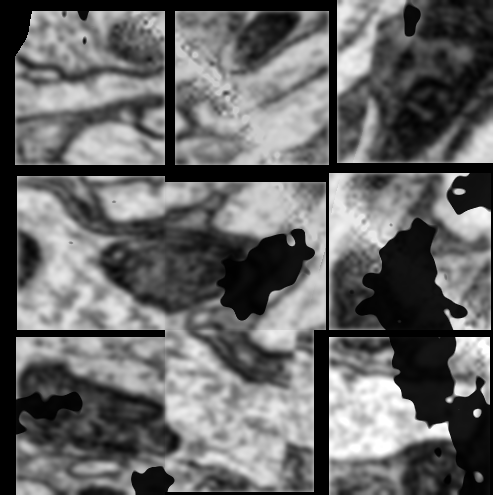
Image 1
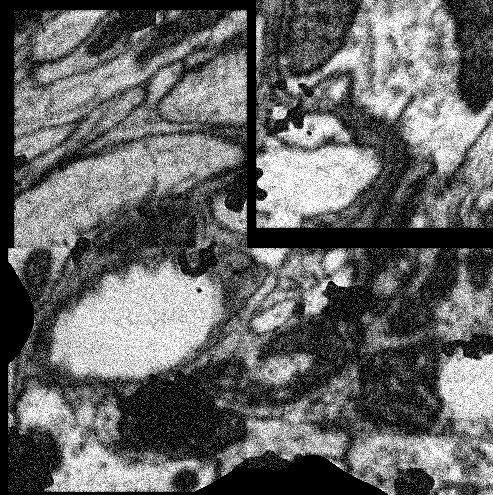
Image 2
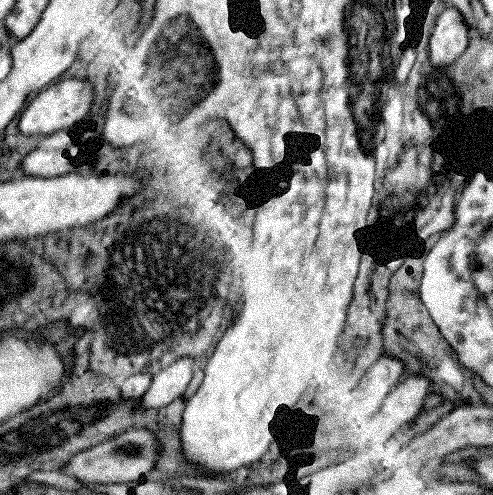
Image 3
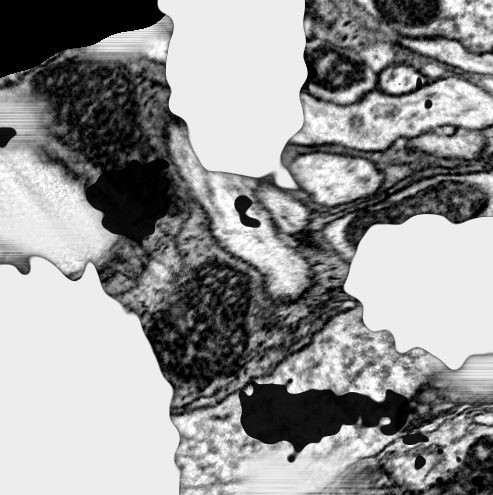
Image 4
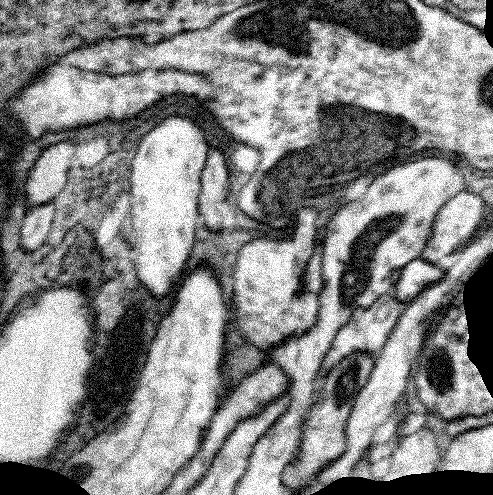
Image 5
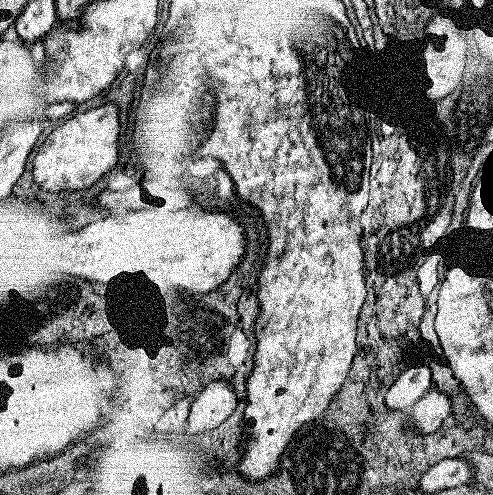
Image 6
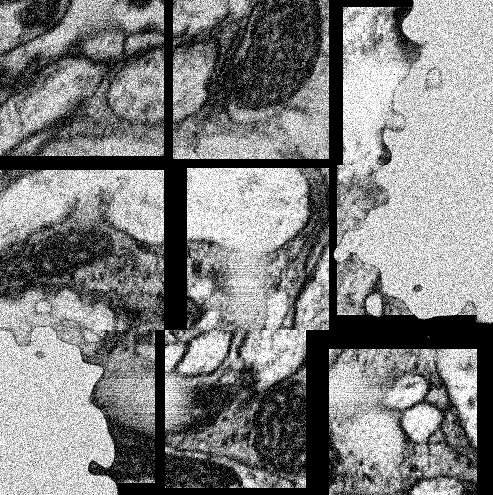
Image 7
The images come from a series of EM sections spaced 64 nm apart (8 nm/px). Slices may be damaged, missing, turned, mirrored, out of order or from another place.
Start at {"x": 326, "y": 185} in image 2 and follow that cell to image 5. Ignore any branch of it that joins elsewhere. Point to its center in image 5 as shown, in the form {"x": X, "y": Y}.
{"x": 165, "y": 177}

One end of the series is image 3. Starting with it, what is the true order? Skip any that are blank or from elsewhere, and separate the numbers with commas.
3, 4, 1, 6, 7, 5, 2

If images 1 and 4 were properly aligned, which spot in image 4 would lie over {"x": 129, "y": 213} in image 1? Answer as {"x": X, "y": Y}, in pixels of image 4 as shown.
{"x": 474, "y": 157}

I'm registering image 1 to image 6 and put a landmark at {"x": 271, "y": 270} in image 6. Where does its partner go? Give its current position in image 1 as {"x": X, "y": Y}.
{"x": 270, "y": 396}

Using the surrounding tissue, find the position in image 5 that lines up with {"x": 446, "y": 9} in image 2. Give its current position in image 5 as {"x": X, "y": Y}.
{"x": 366, "y": 43}

